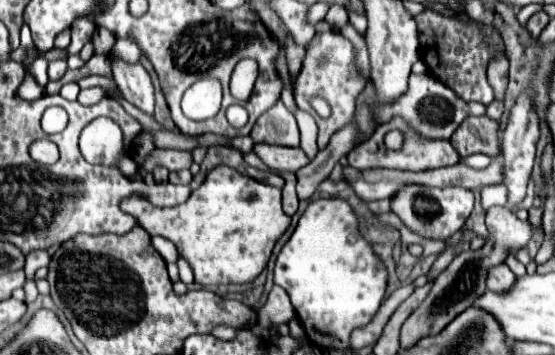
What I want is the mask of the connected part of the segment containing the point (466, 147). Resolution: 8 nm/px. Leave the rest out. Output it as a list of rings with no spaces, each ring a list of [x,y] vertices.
[[[468,116],[458,130],[452,134],[452,144],[456,146],[458,154],[470,156],[476,152],[488,154],[490,158],[496,158],[502,154],[502,144],[498,140],[500,124],[490,120],[488,116]]]

